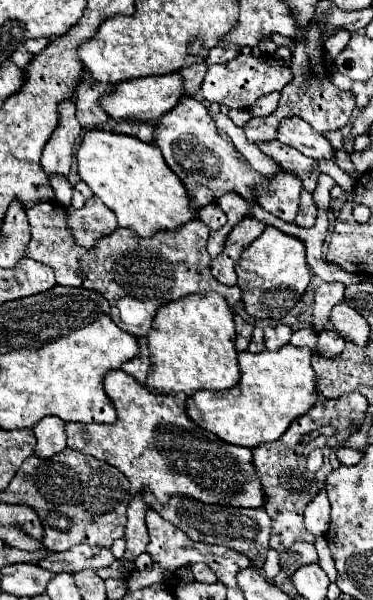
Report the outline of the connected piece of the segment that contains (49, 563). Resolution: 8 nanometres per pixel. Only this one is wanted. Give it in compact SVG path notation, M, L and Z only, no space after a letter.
M86 544L74 546L66 552L50 552L36 564L48 572L78 572L82 568L104 568L110 566L114 560L110 548L92 548Z

